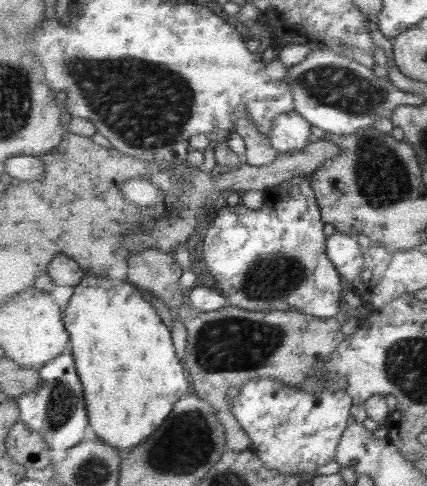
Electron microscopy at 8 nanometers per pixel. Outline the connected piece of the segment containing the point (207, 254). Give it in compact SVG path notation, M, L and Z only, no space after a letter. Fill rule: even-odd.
M313 174L311 175L295 175L291 179L285 180L285 183L291 183L291 191L287 195L286 187L284 191L280 188L272 189L272 193L267 193L265 205L261 209L254 210L248 208L243 203L238 203L236 206L226 204L216 212L216 218L208 225L206 231L202 235L202 254L208 271L212 274L215 281L215 286L227 299L230 305L241 307L241 309L249 309L251 311L301 311L307 315L314 315L318 318L333 319L339 313L339 303L346 291L346 282L342 275L339 275L339 270L333 260L328 256L328 237L325 235L324 216L321 215L320 203L317 201L316 191L313 189L312 182Z

